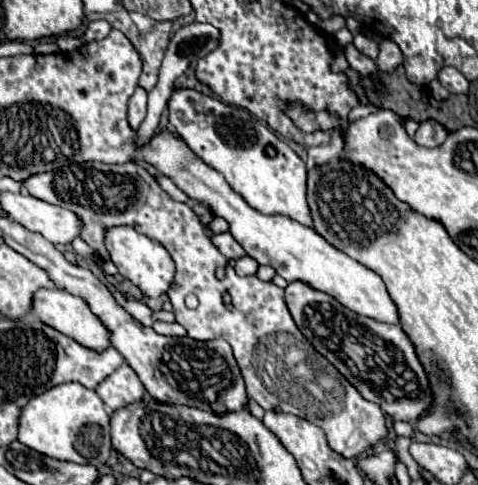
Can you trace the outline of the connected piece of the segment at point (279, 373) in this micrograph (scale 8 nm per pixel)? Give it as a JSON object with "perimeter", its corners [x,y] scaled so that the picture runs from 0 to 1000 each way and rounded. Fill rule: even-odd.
{"perimeter":[[[186,332],[186,336],[149,336],[132,348],[119,353],[103,353],[103,357],[86,357],[86,361],[65,361],[61,369],[52,369],[52,377],[44,377],[48,386],[56,386],[56,394],[98,419],[115,419],[123,427],[136,427],[161,443],[169,443],[174,452],[174,497],[182,505],[190,505],[207,530],[215,538],[228,538],[228,522],[215,505],[215,489],[220,489],[220,472],[241,468],[241,464],[274,464],[282,468],[291,480],[308,485],[312,493],[341,501],[341,509],[354,518],[358,534],[366,538],[366,571],[354,588],[354,621],[362,629],[362,649],[370,658],[370,666],[379,666],[391,678],[391,691],[400,699],[412,703],[437,703],[437,699],[471,699],[483,720],[487,732],[500,748],[500,761],[513,777],[517,790],[517,810],[529,827],[538,827],[550,843],[575,843],[575,847],[596,847],[596,852],[613,852],[630,864],[646,864],[659,876],[667,876],[680,897],[684,909],[692,918],[697,930],[705,930],[709,938],[738,946],[759,930],[772,930],[797,913],[805,913],[810,905],[810,880],[805,880],[805,860],[801,847],[789,831],[764,827],[755,819],[755,810],[734,798],[734,790],[726,781],[713,777],[713,769],[688,748],[680,744],[651,711],[646,703],[630,691],[630,682],[621,678],[621,670],[613,666],[613,654],[605,649],[605,637],[596,629],[592,616],[592,596],[584,596],[571,584],[550,584],[538,571],[500,571],[479,546],[475,546],[475,530],[446,505],[446,497],[433,489],[416,447],[404,439],[404,431],[391,419],[374,419],[362,414],[354,406],[354,398],[345,398],[333,377],[308,361],[303,369],[291,361],[291,340],[270,332],[270,336],[253,336],[253,340],[224,340],[224,336],[207,336],[207,332]],[[454,551],[471,551],[475,567],[467,579],[450,575],[450,555]],[[479,600],[492,637],[475,641],[467,633],[462,621],[462,604]],[[395,604],[408,604],[416,616],[416,629],[408,637],[395,637],[387,629],[387,612]],[[684,777],[684,802],[667,802],[667,786]]]}

